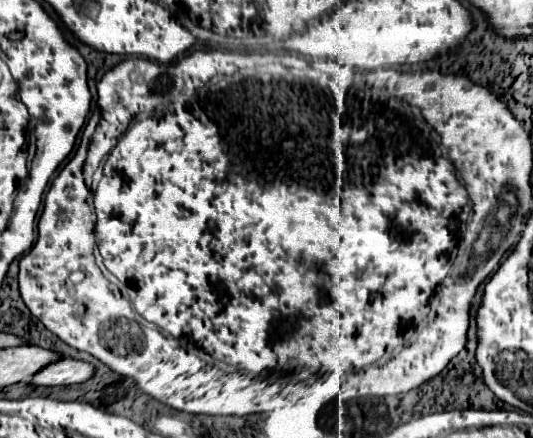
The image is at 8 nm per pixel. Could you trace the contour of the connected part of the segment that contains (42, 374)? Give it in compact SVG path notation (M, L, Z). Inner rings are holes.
M59 359L53 361L51 365L45 365L39 369L39 373L33 375L29 385L45 385L45 387L55 387L55 385L75 385L83 383L93 375L93 367L85 361L75 361L75 359Z

